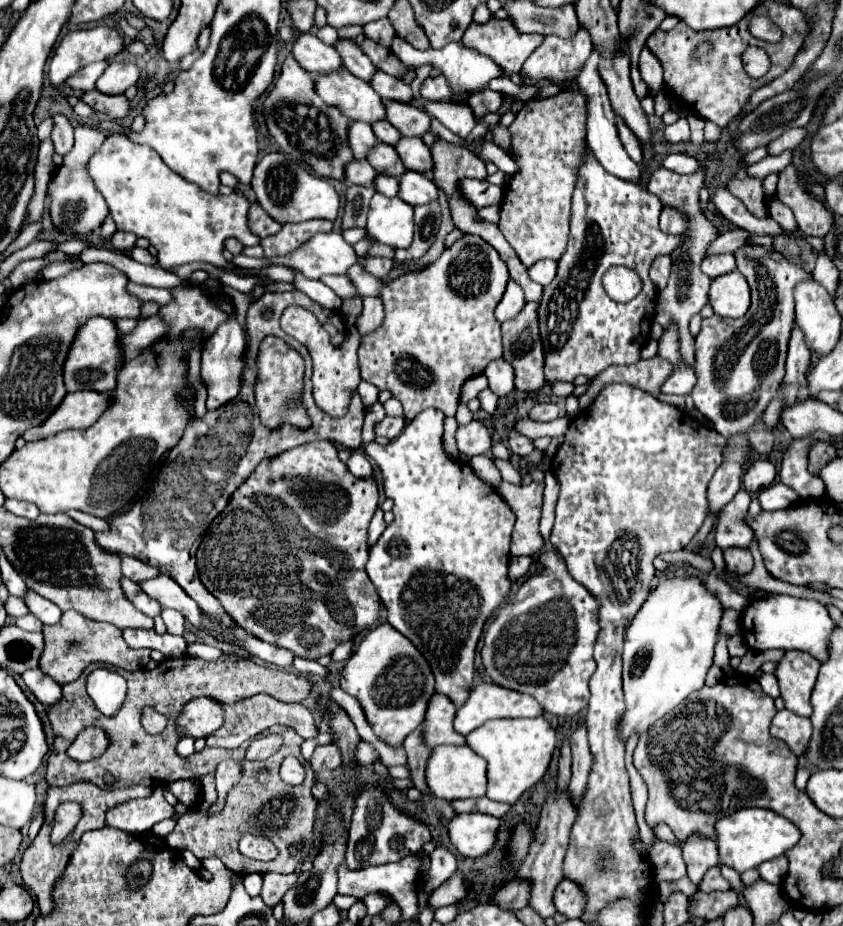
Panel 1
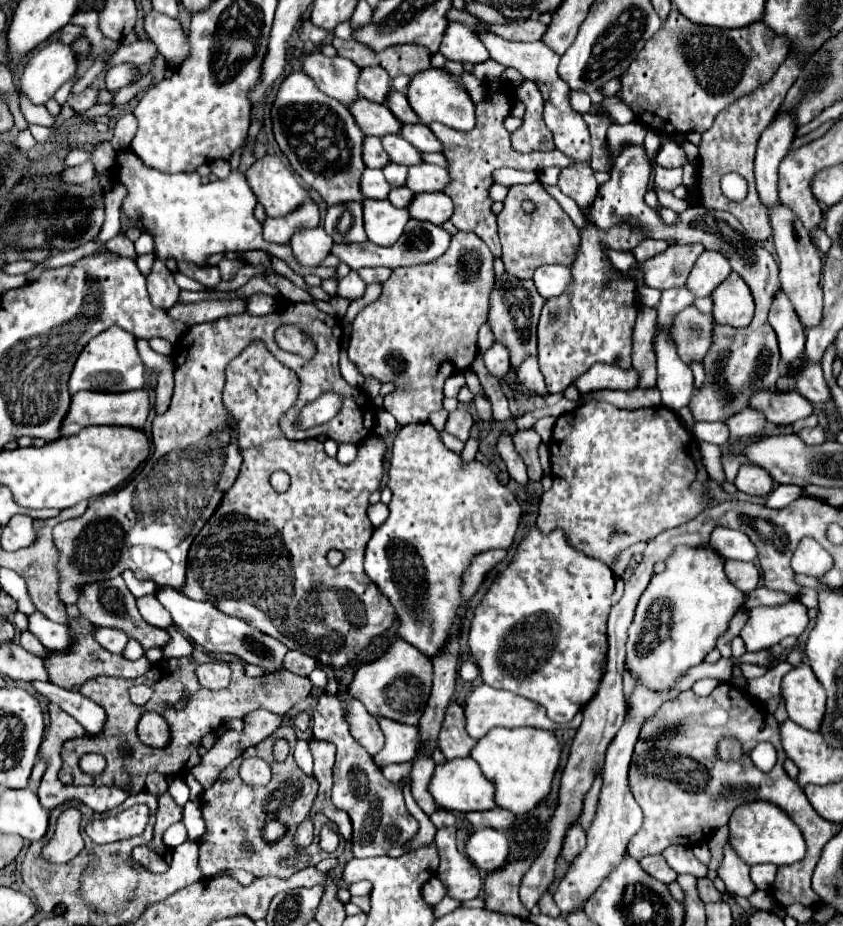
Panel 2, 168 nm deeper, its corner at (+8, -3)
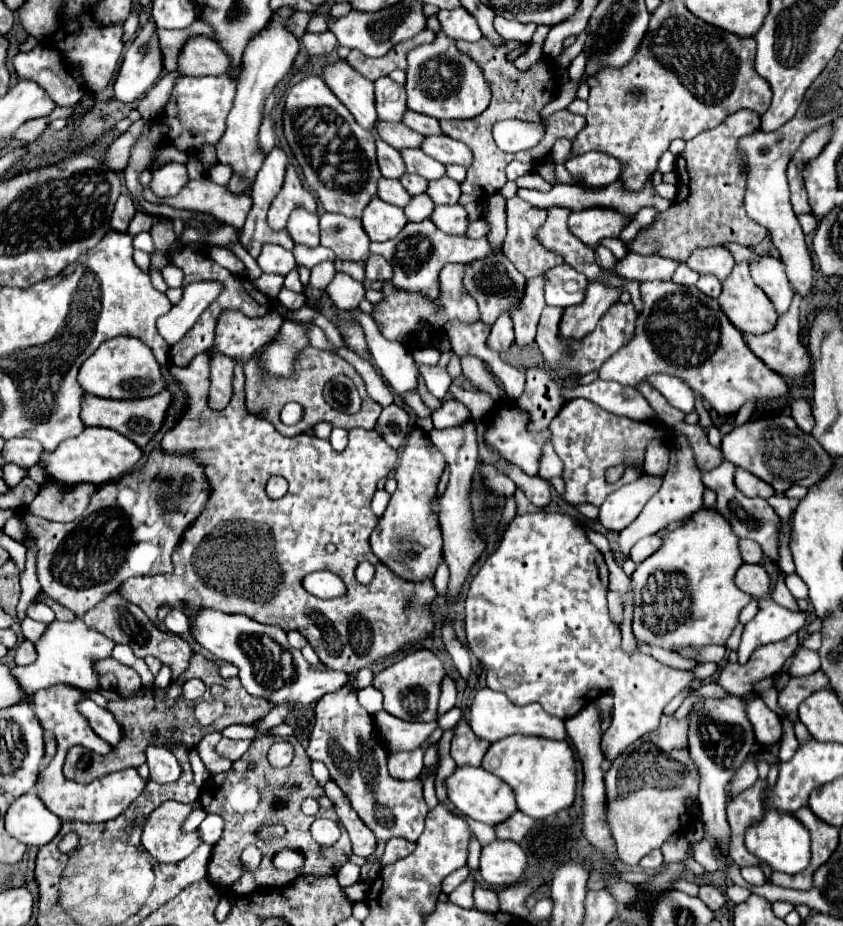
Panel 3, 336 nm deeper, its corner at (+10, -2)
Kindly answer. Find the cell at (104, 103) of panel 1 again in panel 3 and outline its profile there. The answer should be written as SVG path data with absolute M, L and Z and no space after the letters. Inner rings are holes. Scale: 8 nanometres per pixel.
M38 44L30 54L16 54L14 70L18 78L32 80L42 86L56 106L76 106L84 96L82 86L66 74L58 52L46 44Z

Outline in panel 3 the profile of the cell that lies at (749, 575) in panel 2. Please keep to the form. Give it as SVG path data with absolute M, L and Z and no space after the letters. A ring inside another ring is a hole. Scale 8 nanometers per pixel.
M742 564L736 572L736 586L752 598L762 598L772 590L770 576L760 564Z

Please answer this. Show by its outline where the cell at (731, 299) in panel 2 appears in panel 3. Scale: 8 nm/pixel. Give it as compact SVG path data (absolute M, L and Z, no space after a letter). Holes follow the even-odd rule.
M736 264L732 274L724 280L724 290L718 298L724 314L730 318L730 322L734 322L734 326L742 332L750 332L750 334L766 334L770 332L776 322L778 322L778 312L774 308L774 304L770 302L770 298L766 298L764 290L758 290L758 284L750 278L750 270L748 264Z

